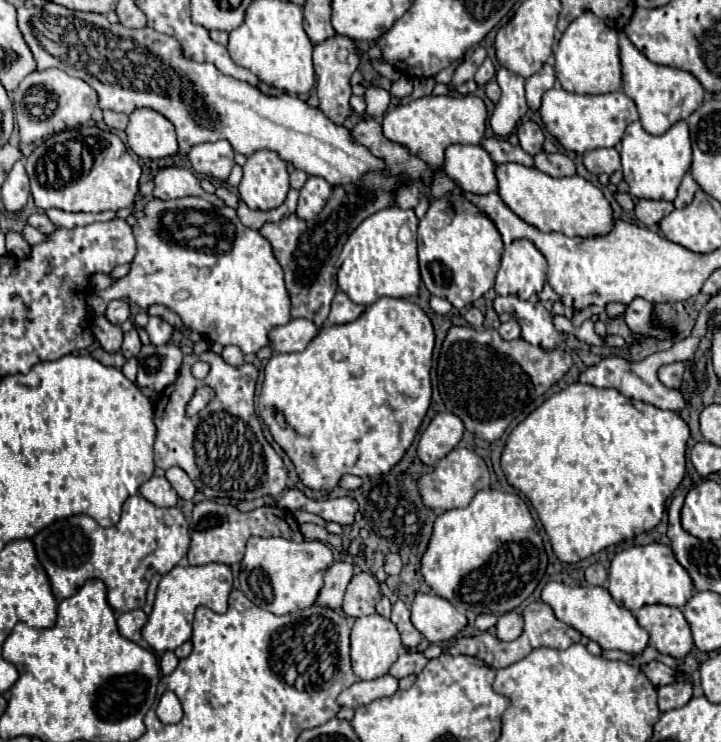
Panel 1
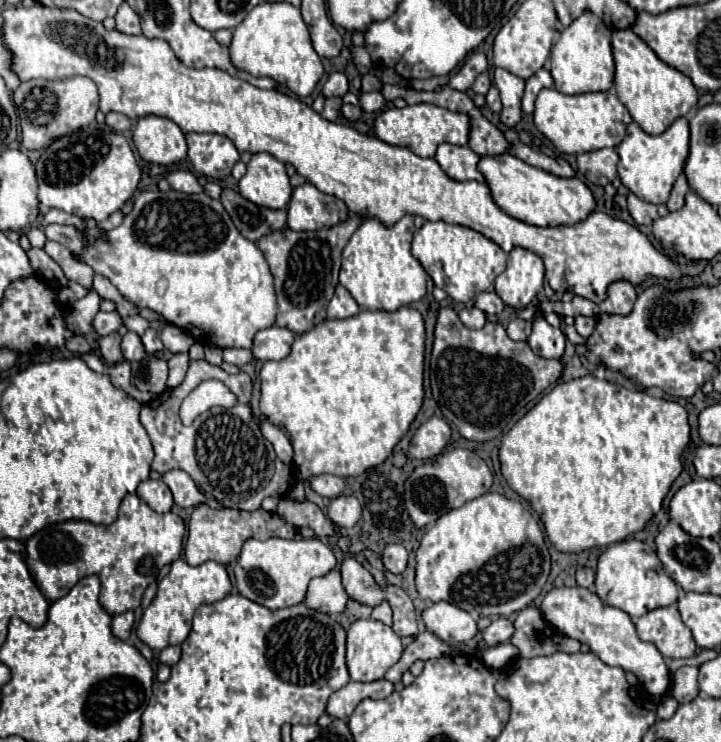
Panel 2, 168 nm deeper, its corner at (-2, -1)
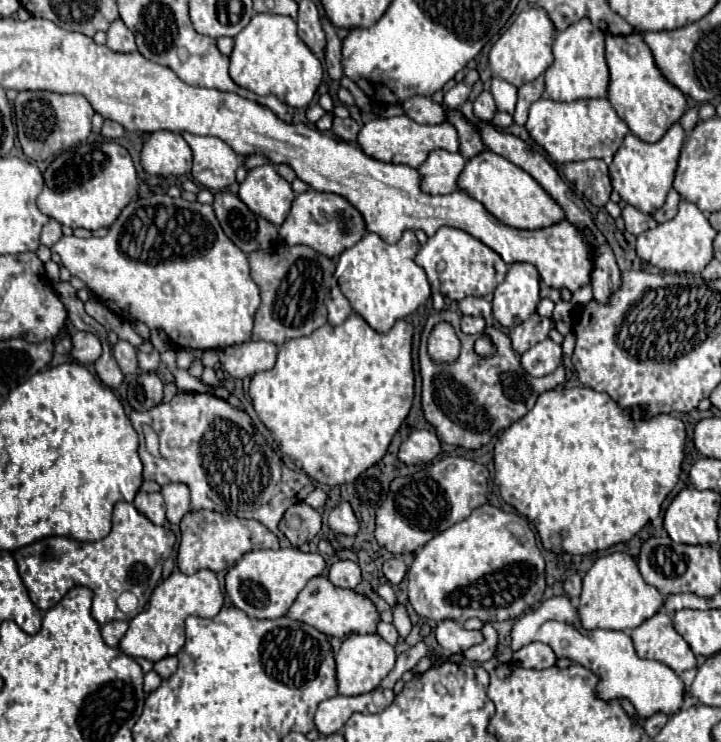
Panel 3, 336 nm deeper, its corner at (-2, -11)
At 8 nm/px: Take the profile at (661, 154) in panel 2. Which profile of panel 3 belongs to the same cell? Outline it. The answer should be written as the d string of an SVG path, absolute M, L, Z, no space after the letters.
M673 123L669 131L657 143L645 143L633 133L627 133L623 139L623 145L617 149L609 165L609 177L611 177L613 191L617 191L625 203L633 205L635 209L643 213L657 211L663 205L667 191L673 185L677 159L679 159L683 141L685 141L685 131L679 123Z

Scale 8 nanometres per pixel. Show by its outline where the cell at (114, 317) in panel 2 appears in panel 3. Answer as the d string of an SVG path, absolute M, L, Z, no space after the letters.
M75 331L71 337L71 343L73 343L73 349L69 351L69 355L81 365L95 363L95 359L99 359L101 355L101 343L93 333Z

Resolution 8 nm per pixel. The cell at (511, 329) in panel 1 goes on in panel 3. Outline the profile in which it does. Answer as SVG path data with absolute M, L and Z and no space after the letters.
M533 313L529 319L519 323L511 329L511 341L517 353L525 353L529 347L533 347L539 341L545 341L549 337L553 319L541 317L539 313Z

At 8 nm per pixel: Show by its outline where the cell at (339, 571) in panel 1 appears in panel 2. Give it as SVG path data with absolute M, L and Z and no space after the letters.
M333 569L329 575L311 581L305 603L315 611L331 615L331 613L343 613L347 599L349 597L341 585L341 571Z

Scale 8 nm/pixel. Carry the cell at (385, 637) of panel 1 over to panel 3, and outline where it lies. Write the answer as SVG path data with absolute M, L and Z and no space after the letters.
M349 635L335 655L339 695L361 695L379 687L381 679L395 667L395 649L379 635Z

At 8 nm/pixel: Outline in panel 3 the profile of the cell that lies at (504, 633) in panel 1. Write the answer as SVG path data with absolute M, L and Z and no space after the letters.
M485 623L481 631L485 635L485 641L481 645L475 645L475 647L465 651L465 657L479 663L479 665L489 661L493 657L493 653L495 653L495 647L497 647L497 631L489 623Z

